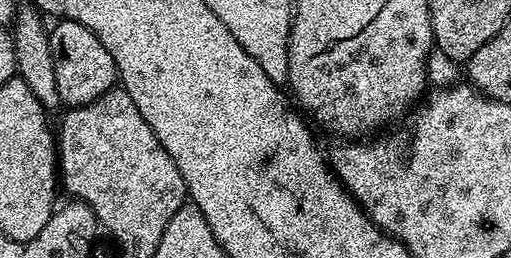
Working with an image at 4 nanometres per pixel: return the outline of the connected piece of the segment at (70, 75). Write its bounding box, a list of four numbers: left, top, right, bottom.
[50,20,117,107]

